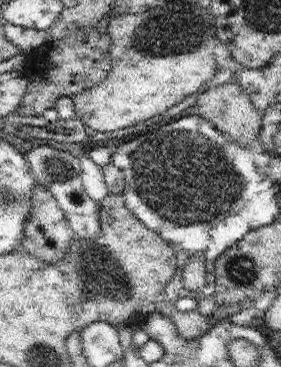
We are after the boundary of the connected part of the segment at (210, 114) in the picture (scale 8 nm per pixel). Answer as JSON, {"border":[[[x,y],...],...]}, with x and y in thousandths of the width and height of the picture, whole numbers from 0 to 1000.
{"border":[[[822,221],[705,253],[712,253],[712,264],[698,275],[698,292],[705,292],[712,316],[730,319],[762,346],[790,354],[822,381],[854,395],[879,398],[904,384],[929,354],[936,305],[904,292],[847,226]]]}

